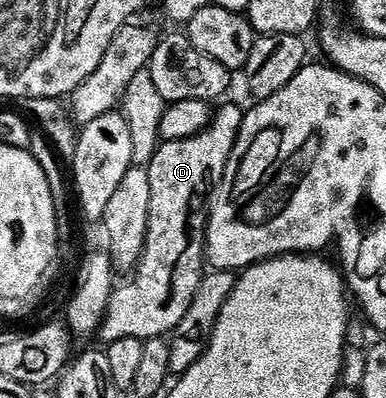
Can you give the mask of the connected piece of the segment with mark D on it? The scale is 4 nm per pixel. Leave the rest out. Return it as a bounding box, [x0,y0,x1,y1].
[98,106,244,344]

